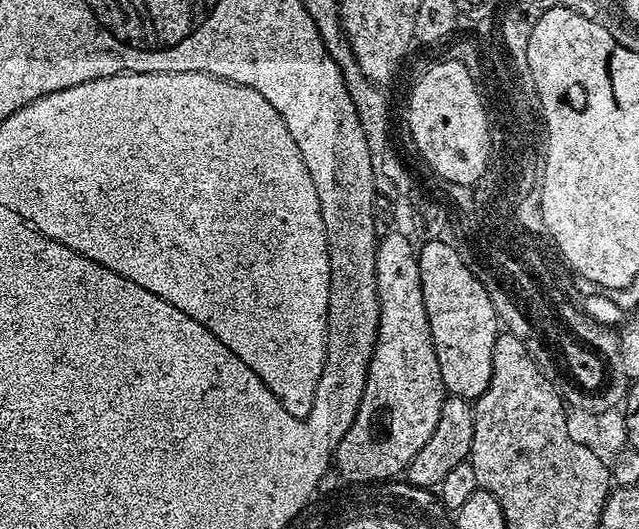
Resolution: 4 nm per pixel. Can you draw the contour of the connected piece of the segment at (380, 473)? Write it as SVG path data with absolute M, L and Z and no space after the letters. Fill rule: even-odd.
M401 231L389 233L388 236L379 240L378 250L376 251L376 287L378 288L378 302L380 303L380 323L378 324L378 334L372 351L372 359L368 367L368 379L364 383L364 395L360 399L356 419L352 419L352 427L348 427L344 439L340 439L332 458L333 468L346 481L354 481L350 483L386 483L397 478L394 477L397 473L398 476L405 474L406 468L409 467L416 455L416 451L420 451L420 447L424 447L424 443L428 443L428 439L432 436L432 430L436 428L436 422L440 419L440 407L446 402L448 396L446 384L443 383L440 375L440 363L436 359L436 347L432 343L432 331L428 327L428 315L424 307L424 291L420 287L420 267L418 266L416 245L413 245Z

